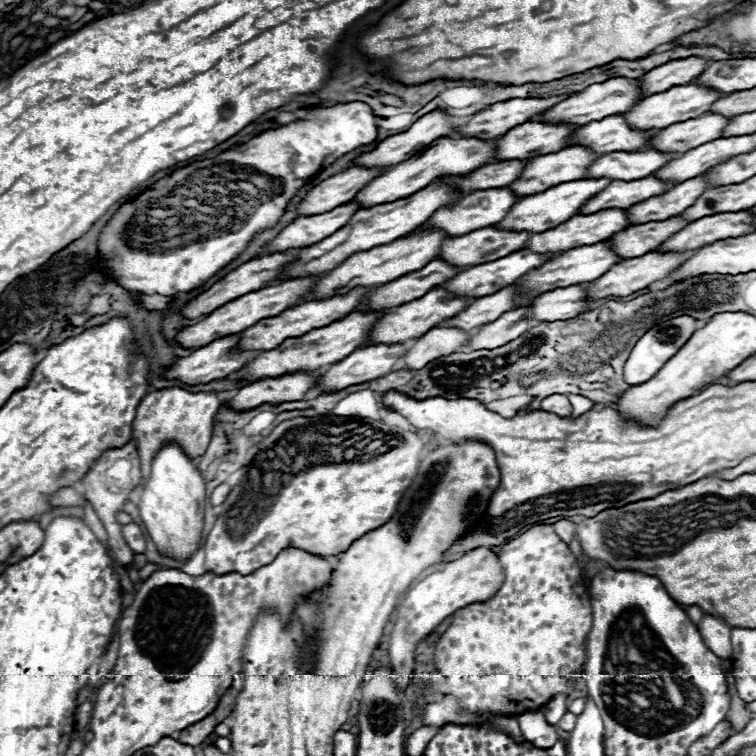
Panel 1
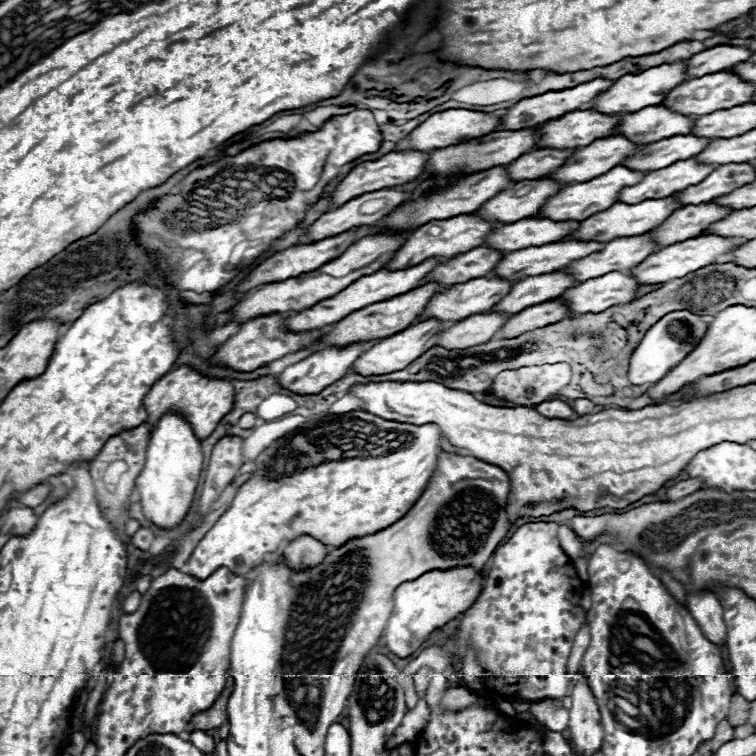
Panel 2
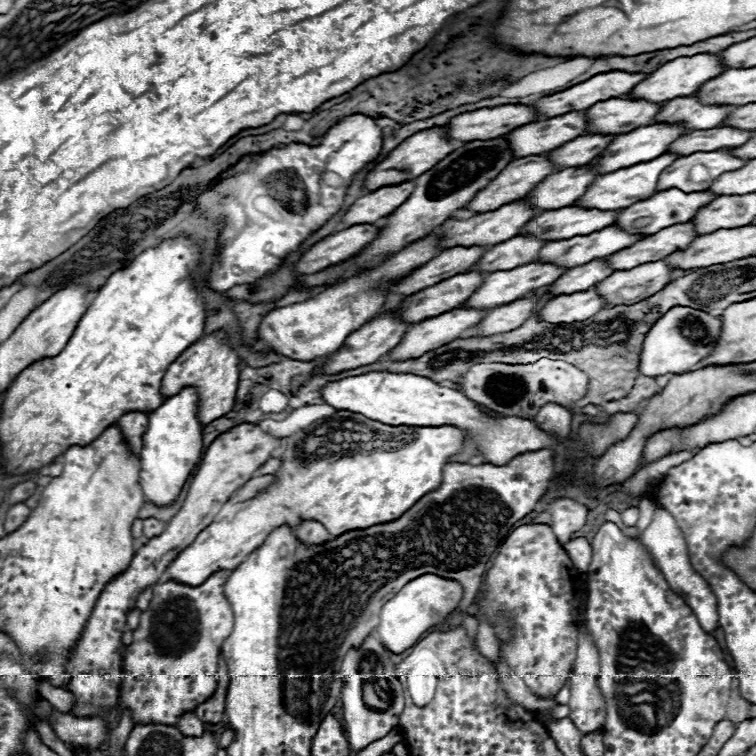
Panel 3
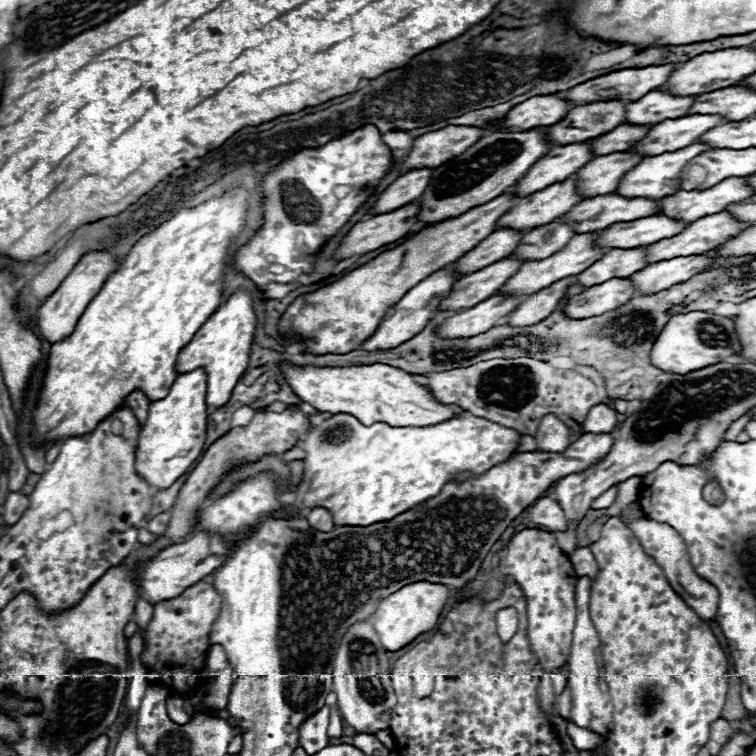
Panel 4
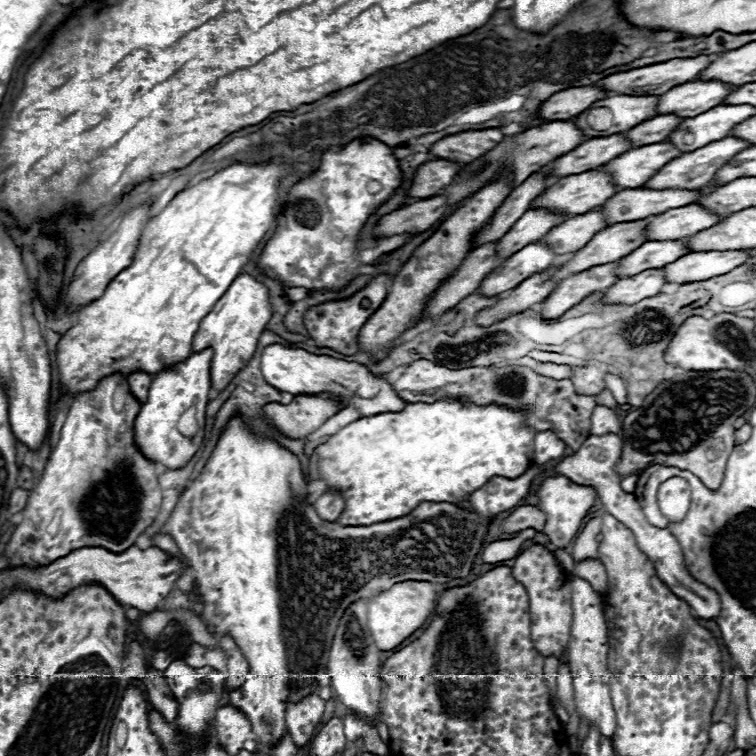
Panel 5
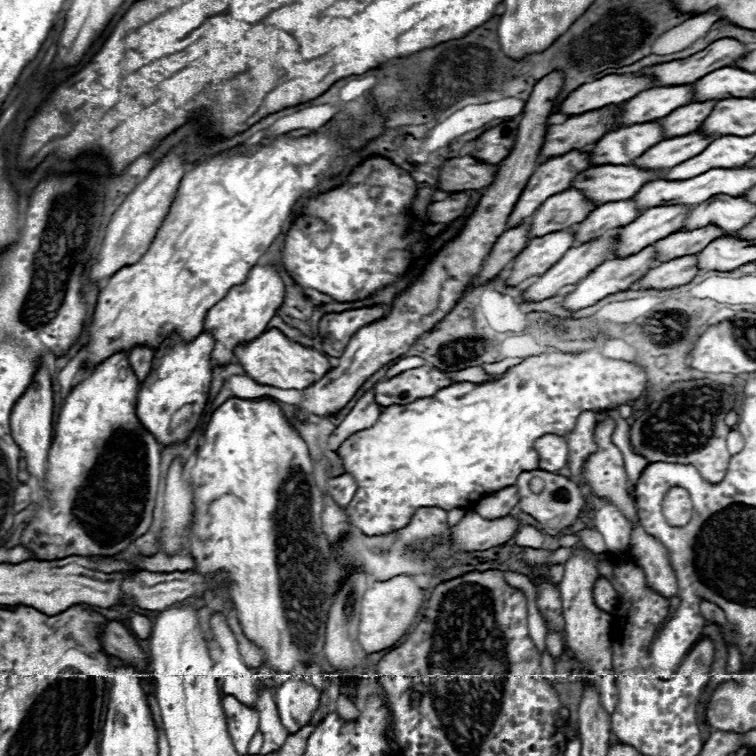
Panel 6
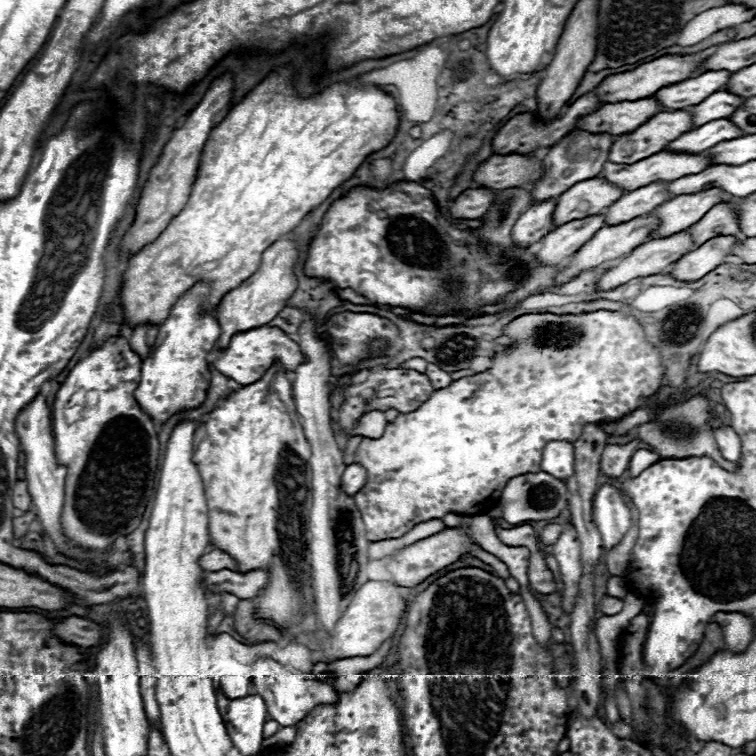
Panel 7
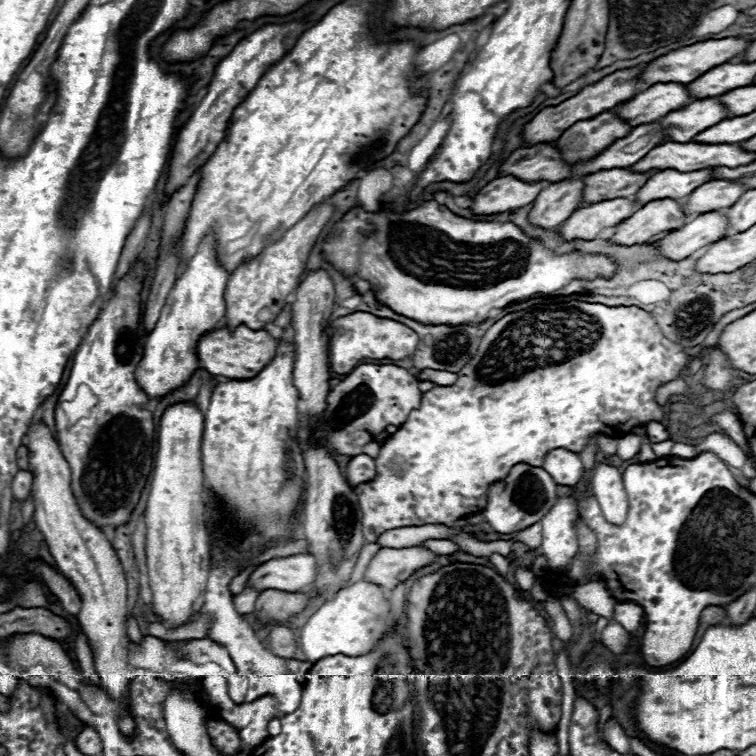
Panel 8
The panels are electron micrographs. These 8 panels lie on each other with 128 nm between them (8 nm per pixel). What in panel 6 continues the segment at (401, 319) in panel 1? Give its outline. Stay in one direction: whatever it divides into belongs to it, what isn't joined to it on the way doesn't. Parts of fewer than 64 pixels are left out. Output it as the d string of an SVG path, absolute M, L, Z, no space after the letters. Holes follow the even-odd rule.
M656 206L642 212L636 220L618 228L618 248L614 256L630 256L642 248L670 236L684 226L684 218L694 206Z

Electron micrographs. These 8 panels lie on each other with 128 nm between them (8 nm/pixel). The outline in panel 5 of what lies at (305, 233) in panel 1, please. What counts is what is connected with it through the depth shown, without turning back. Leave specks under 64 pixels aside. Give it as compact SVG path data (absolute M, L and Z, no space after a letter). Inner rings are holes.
M432 160L432 162L420 164L414 172L414 180L408 188L408 196L412 198L436 196L440 188L452 182L458 170L460 170L460 164L448 162L448 160Z

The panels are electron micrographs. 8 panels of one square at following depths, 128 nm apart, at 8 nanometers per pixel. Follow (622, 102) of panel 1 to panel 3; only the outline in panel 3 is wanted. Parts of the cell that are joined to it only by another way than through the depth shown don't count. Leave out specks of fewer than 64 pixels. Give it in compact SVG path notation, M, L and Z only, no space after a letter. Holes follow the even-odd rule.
M696 54L696 56L688 56L688 58L676 58L676 60L666 62L652 74L648 74L640 84L636 84L636 88L632 88L632 92L628 92L626 98L648 100L648 102L660 104L660 102L666 102L666 100L672 100L678 96L690 96L696 92L696 88L700 84L704 84L710 78L716 78L724 70L726 68L724 68L724 64L718 62L716 54Z

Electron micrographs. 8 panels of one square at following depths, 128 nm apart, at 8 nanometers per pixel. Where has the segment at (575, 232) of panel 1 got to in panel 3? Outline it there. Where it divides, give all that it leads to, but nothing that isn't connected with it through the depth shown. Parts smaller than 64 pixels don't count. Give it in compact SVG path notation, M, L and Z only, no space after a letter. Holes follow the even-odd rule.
M670 188L670 190L654 194L648 200L640 200L640 202L636 202L632 206L622 208L618 212L618 216L616 216L616 224L614 226L618 226L624 232L632 232L632 234L654 234L660 228L668 228L672 224L688 222L698 212L698 208L702 208L708 202L712 202L714 198L716 196L708 194L708 192L690 192L688 194L688 192L682 192L678 188Z

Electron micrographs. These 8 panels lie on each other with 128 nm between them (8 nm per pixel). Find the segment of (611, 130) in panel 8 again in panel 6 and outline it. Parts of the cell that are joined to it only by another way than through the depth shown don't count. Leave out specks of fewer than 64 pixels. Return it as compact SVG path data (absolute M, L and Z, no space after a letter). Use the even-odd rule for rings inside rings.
M572 150L564 156L554 156L544 164L538 164L536 172L532 172L528 184L524 186L516 208L512 208L512 216L508 216L508 228L520 226L546 198L566 190L572 178L590 166L588 152L584 154L580 150Z

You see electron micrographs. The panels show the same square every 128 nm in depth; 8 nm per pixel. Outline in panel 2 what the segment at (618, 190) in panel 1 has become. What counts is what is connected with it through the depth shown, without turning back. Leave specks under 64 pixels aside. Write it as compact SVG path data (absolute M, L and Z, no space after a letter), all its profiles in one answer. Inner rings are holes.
M680 160L668 168L650 172L642 182L622 188L618 194L618 202L638 204L640 200L654 200L660 196L670 196L678 190L684 190L690 184L702 182L716 166L702 166L694 160Z

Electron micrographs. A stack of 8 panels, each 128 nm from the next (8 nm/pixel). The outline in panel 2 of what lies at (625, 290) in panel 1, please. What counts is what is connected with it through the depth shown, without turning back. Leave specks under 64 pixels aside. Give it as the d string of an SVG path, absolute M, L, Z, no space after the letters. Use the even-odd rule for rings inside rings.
M712 234L710 236L698 236L698 238L692 238L692 240L684 240L684 242L676 242L676 244L660 248L660 252L654 252L652 256L648 256L648 260L644 260L644 264L630 268L628 274L634 276L640 282L640 286L664 284L668 280L682 278L688 272L694 272L694 270L700 270L700 268L712 264L718 256L726 254L728 250L732 250L732 248L744 244L744 242L746 242L744 238L720 238L720 236L712 236Z

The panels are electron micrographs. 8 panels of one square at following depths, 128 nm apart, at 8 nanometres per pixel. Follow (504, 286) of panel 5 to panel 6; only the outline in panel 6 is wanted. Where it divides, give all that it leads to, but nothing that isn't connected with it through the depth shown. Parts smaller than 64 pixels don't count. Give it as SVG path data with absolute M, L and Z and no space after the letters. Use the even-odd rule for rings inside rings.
M560 230L546 234L542 238L532 238L528 246L516 256L508 280L508 286L518 286L522 280L544 274L548 268L552 268L566 252L572 248L572 230Z

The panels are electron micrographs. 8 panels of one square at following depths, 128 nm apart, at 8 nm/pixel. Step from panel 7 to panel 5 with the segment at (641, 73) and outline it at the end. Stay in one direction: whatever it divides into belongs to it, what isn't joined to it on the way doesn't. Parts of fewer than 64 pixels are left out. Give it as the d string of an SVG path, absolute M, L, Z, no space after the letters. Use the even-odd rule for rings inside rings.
M582 86L582 88L568 88L552 94L548 100L544 100L536 112L536 118L554 122L554 120L570 120L592 106L592 102L606 98L606 92L602 92L596 86Z

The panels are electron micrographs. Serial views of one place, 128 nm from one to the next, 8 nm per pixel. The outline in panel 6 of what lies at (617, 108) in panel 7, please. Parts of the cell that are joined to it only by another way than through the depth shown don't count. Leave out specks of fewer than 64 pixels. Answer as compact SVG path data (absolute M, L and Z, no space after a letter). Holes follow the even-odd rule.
M604 106L600 110L570 116L564 124L548 126L540 148L540 158L548 160L552 156L562 156L570 150L580 150L598 142L608 130L612 130L612 110L614 106Z

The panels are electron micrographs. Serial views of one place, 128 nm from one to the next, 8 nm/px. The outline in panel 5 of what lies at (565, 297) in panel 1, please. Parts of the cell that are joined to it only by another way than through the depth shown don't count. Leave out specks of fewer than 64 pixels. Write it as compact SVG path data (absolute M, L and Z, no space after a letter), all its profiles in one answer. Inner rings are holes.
M710 250L710 252L690 252L680 256L672 264L664 266L664 276L668 284L686 284L696 280L708 280L734 270L744 264L748 254L742 250Z

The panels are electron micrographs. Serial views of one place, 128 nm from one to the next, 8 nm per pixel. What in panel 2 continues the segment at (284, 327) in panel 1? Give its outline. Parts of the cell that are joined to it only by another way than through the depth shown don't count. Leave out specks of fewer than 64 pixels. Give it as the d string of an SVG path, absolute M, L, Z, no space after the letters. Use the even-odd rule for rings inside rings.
M432 258L432 260L426 260L414 268L408 268L408 270L396 270L396 272L386 272L386 270L380 270L376 274L370 274L370 276L362 276L360 280L352 282L348 288L340 290L336 296L330 296L326 300L320 300L318 304L314 304L312 308L306 308L306 310L300 310L298 314L294 316L288 316L286 318L286 328L290 332L304 332L304 330L320 330L328 324L334 324L338 320L342 320L344 316L360 310L360 308L366 308L368 304L374 304L374 302L382 302L382 300L390 300L398 294L406 294L410 290L414 290L418 286L418 282L422 280L422 276L426 276L438 262L442 262L440 258Z

